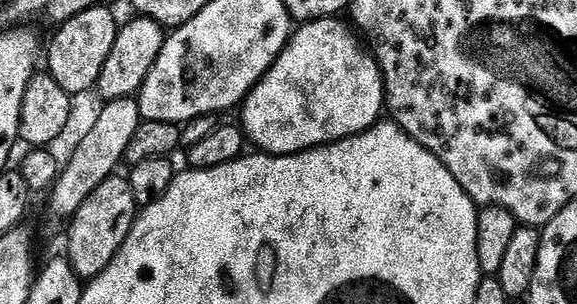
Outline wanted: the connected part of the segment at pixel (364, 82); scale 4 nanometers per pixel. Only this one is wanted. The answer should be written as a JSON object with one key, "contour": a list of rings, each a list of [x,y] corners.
{"contour":[[[328,16],[326,18],[318,18],[316,22],[302,23],[292,33],[291,39],[287,42],[287,47],[279,54],[278,60],[274,62],[263,79],[247,95],[241,106],[241,111],[243,110],[241,129],[249,139],[250,145],[251,142],[255,145],[252,147],[258,148],[265,154],[301,154],[314,150],[316,146],[326,146],[340,142],[343,138],[356,137],[361,132],[372,129],[375,123],[380,121],[382,114],[379,113],[384,113],[385,110],[385,91],[383,89],[383,73],[379,71],[379,63],[375,61],[375,56],[370,49],[357,37],[356,31],[346,21],[344,21],[345,23],[339,21],[343,20],[335,16]]]}

